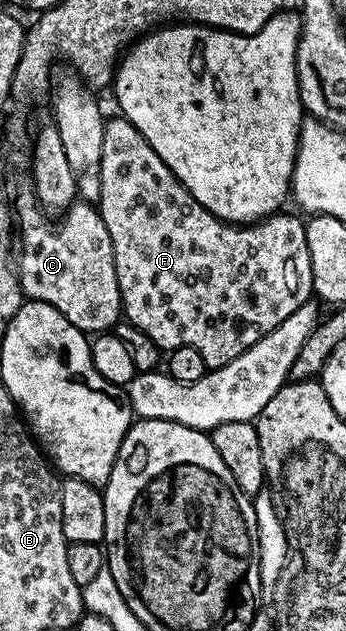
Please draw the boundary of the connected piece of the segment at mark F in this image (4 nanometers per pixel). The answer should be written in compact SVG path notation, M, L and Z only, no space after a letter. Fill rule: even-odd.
M117 114L115 118L106 119L105 133L103 134L103 158L99 166L99 186L101 187L101 199L99 201L99 211L103 222L107 226L107 234L111 234L111 246L115 254L115 274L119 278L119 294L121 295L121 311L124 319L130 324L134 324L155 346L162 350L172 350L191 346L203 354L203 362L206 369L221 368L241 354L249 347L255 346L261 338L269 331L275 330L283 318L291 318L299 306L310 303L314 295L312 284L311 254L308 253L307 234L305 233L306 221L300 215L281 216L274 214L264 220L257 221L256 224L238 226L227 224L215 214L211 214L191 195L186 188L175 178L175 174L151 150L151 146L135 130L135 126L124 116Z

